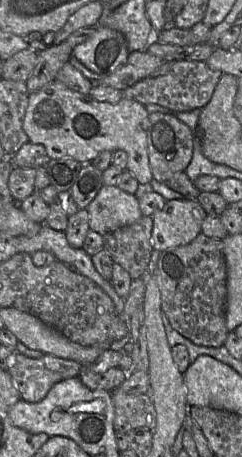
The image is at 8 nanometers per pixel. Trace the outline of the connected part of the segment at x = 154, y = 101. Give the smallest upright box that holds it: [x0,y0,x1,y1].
[122,61,223,112]

